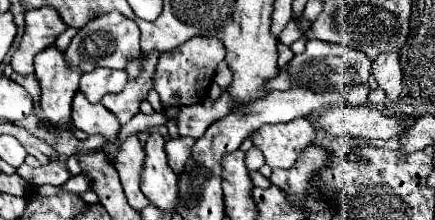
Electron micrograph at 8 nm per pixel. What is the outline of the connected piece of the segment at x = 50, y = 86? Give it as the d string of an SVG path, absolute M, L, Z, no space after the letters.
M49 47L49 51L43 51L41 55L37 55L35 59L35 75L39 79L41 85L41 99L39 99L39 111L43 113L45 119L39 119L39 127L49 131L49 125L53 127L55 133L71 133L73 135L73 127L71 127L71 99L79 89L79 79L81 73L77 69L71 69L65 61L63 61L63 53L57 51L55 47Z

